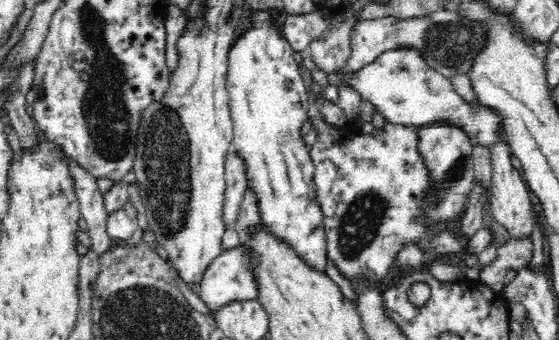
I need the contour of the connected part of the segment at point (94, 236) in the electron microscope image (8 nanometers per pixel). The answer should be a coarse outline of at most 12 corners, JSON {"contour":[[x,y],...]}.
{"contour":[[70,161],[90,248],[112,249],[109,213],[98,180]]}

